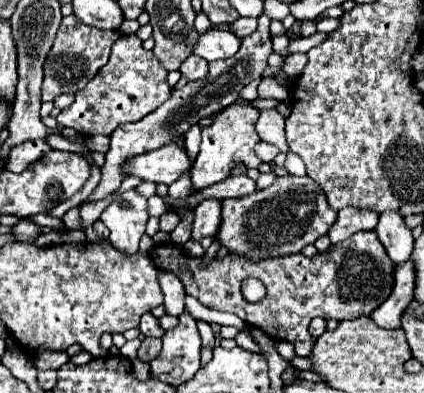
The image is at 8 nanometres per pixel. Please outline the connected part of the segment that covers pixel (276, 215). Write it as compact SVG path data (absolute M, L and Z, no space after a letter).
M278 177L268 189L260 189L246 197L222 201L222 221L214 235L220 247L226 247L230 255L246 257L252 263L272 257L284 257L300 253L306 245L326 235L336 221L336 211L328 207L322 187L306 177Z

